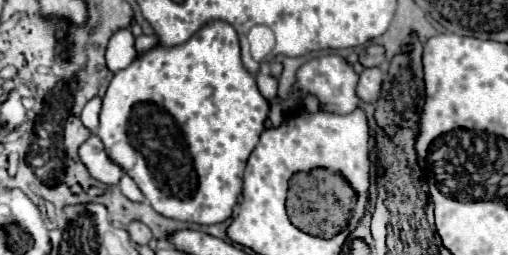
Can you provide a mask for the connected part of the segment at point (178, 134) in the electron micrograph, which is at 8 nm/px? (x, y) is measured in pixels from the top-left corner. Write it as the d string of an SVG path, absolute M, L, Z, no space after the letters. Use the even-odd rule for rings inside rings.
M216 20L216 22L206 24L202 30L198 30L188 42L184 42L180 46L174 46L174 48L154 46L152 50L148 50L144 54L138 54L136 60L128 68L116 72L112 82L110 82L110 86L108 86L104 102L102 102L100 126L98 126L96 134L104 142L108 156L118 166L122 166L126 170L126 174L130 174L134 178L134 182L138 182L142 194L146 196L150 206L154 206L154 210L158 210L158 214L162 214L166 218L182 220L182 222L194 222L194 224L208 226L208 224L220 224L220 222L224 222L224 220L228 220L232 216L234 206L238 204L238 198L242 194L242 176L244 176L244 168L246 168L248 156L254 150L254 146L258 144L258 138L260 138L260 134L264 130L264 122L268 118L268 110L270 110L270 106L264 100L264 96L260 94L254 76L248 74L246 68L242 66L240 44L238 44L236 30L230 24Z

